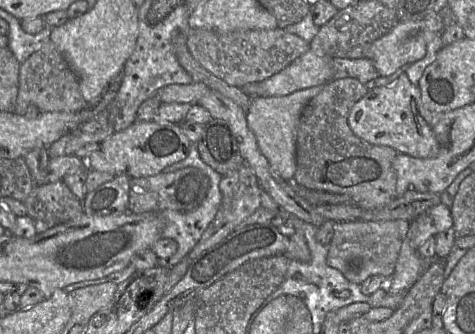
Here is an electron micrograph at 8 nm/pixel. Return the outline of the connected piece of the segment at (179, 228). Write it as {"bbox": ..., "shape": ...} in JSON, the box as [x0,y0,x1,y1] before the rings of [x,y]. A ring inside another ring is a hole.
{"bbox":[159,142,223,267],"shape":[[[197,142],[190,143],[189,153],[185,159],[167,166],[162,172],[170,173],[185,167],[195,167],[203,171],[209,177],[210,186],[205,199],[196,209],[191,211],[166,209],[159,212],[159,217],[163,222],[161,237],[170,238],[177,242],[176,252],[169,259],[160,260],[160,265],[165,265],[167,267],[176,265],[192,250],[200,240],[205,229],[213,221],[222,202],[222,193],[219,188],[219,183],[223,176],[203,162],[197,149]]]}

